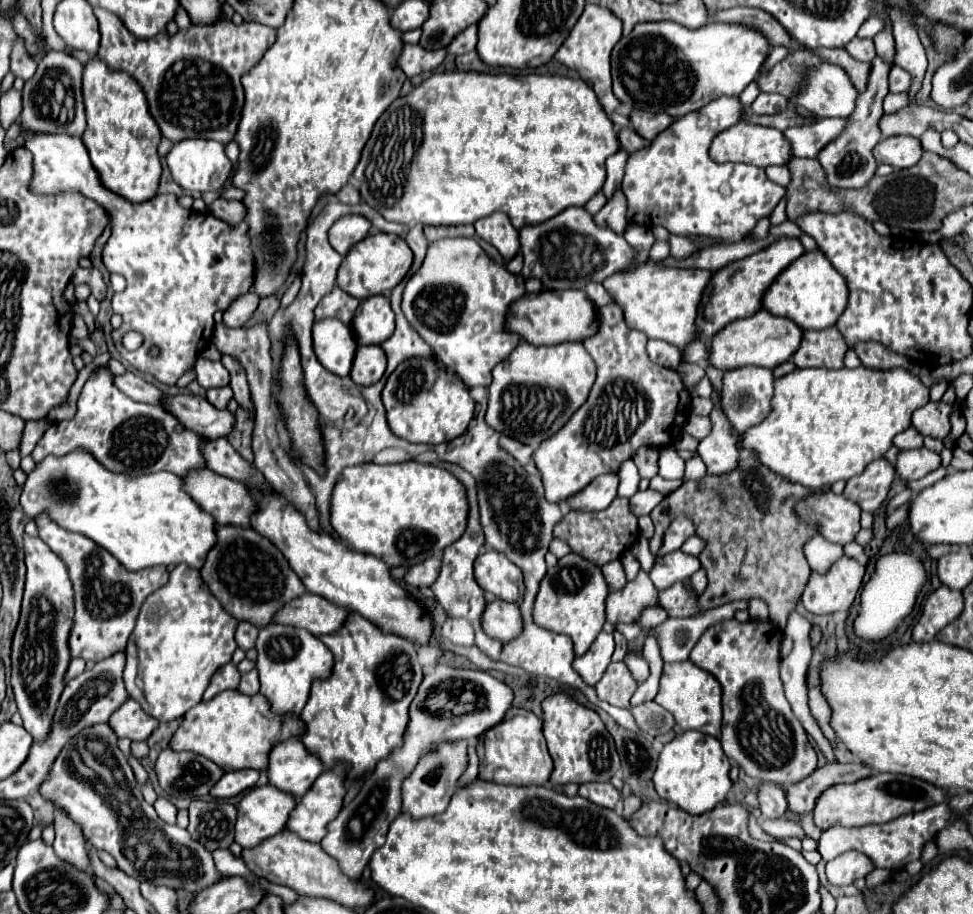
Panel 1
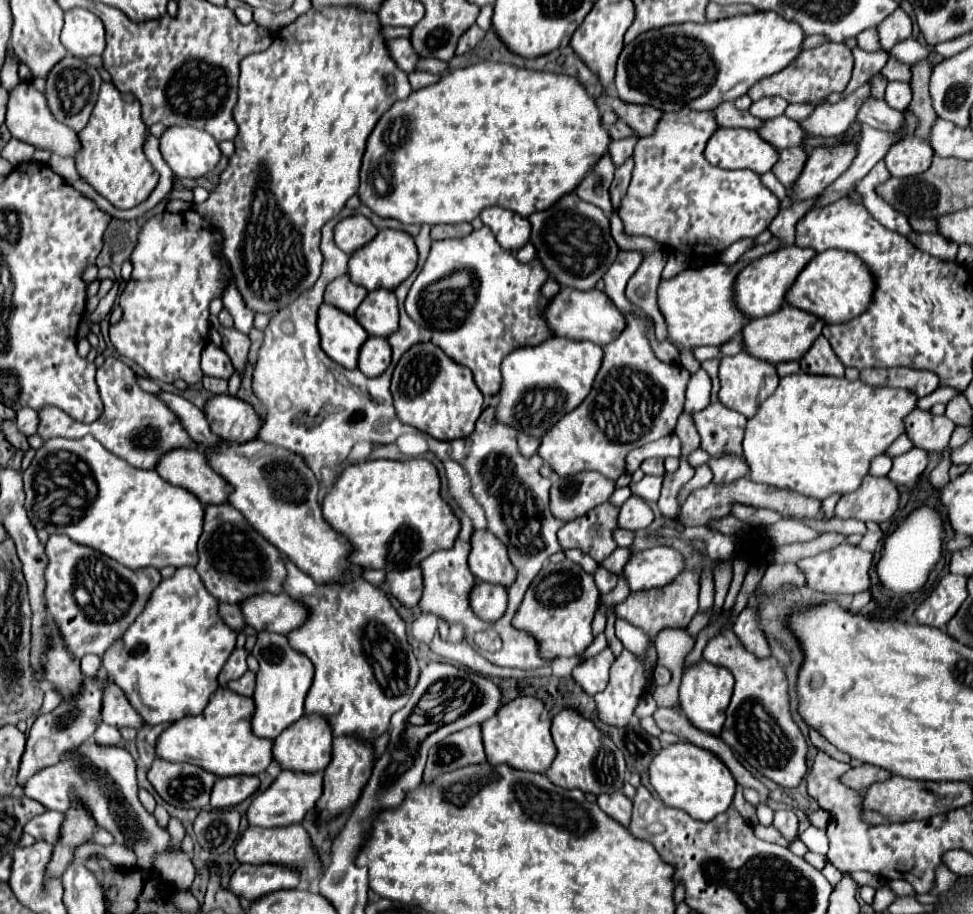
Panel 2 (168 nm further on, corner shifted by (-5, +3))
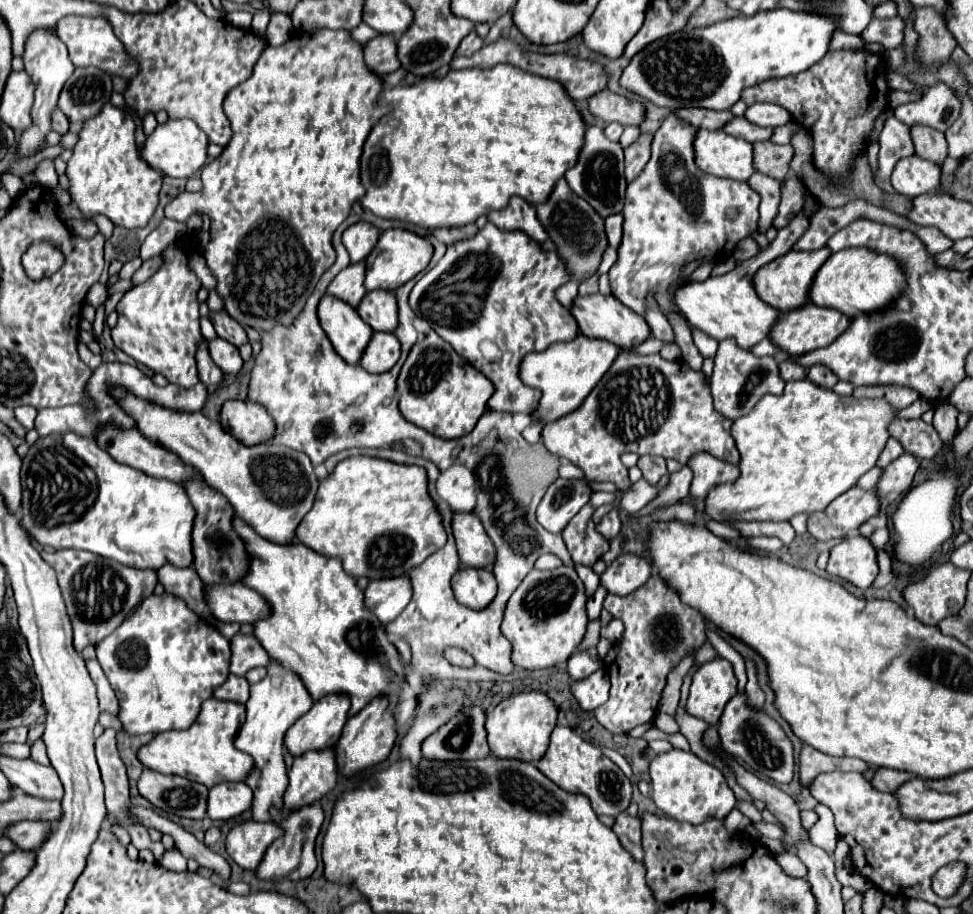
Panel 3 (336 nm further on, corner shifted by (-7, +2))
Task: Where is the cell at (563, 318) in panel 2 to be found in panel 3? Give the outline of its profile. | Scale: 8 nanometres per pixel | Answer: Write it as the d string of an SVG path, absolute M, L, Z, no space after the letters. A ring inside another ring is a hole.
M592 294L592 296L578 296L572 308L572 314L578 322L578 328L582 330L584 336L588 338L602 338L608 340L620 348L632 348L636 344L642 344L644 340L650 338L650 326L648 322L632 312L628 306L620 304L620 300L616 300L612 294L604 296L604 294Z

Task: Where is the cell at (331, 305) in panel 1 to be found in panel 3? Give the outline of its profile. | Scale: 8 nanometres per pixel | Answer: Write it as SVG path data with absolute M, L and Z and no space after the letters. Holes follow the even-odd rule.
M364 262L350 264L348 268L344 268L332 280L332 284L328 286L328 294L338 296L340 300L344 300L344 302L348 302L352 306L358 306L360 300L366 294L366 288L364 288L364 272L366 272L366 264Z

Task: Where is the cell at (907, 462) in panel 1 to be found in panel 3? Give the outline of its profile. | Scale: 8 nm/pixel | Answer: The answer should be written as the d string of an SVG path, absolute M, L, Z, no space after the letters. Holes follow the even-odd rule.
M904 452L900 458L896 458L890 466L884 468L878 484L876 484L876 494L880 498L884 498L886 494L890 492L898 492L898 494L904 494L910 486L912 486L912 478L918 470L918 460Z

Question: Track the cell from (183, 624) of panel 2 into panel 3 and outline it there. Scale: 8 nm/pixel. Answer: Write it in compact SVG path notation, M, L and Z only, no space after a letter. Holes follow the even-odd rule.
M172 594L148 596L112 636L96 644L96 658L118 696L118 720L128 734L158 734L166 730L184 730L200 712L200 704L212 696L212 690L228 678L230 642L210 624L202 622L188 606Z

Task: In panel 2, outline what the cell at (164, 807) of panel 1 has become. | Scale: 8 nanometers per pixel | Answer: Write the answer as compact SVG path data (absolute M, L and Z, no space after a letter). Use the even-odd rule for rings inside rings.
M170 817L170 827L168 827L168 831L170 831L170 835L174 837L172 841L176 843L176 841L182 841L184 839L184 825L182 825L182 821L180 819L176 819L176 817Z

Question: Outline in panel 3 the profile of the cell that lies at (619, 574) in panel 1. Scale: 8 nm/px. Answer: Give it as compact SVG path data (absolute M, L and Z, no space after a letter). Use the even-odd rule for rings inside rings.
M602 588L596 590L596 594L588 600L586 608L588 608L588 620L596 620L600 616L600 610L602 610L602 602L606 598L606 592Z

